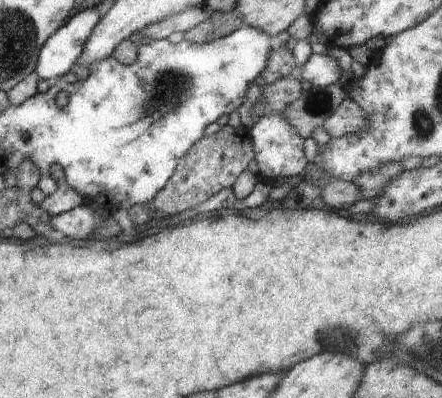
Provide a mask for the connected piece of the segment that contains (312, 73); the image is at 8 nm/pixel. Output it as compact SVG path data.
M311 54L307 62L296 68L294 73L309 81L314 87L326 88L339 82L341 69L333 57L325 54Z

